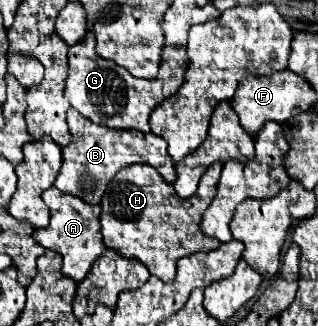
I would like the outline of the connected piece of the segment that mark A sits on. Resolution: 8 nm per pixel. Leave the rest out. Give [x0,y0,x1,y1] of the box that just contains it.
[33,186,105,282]

